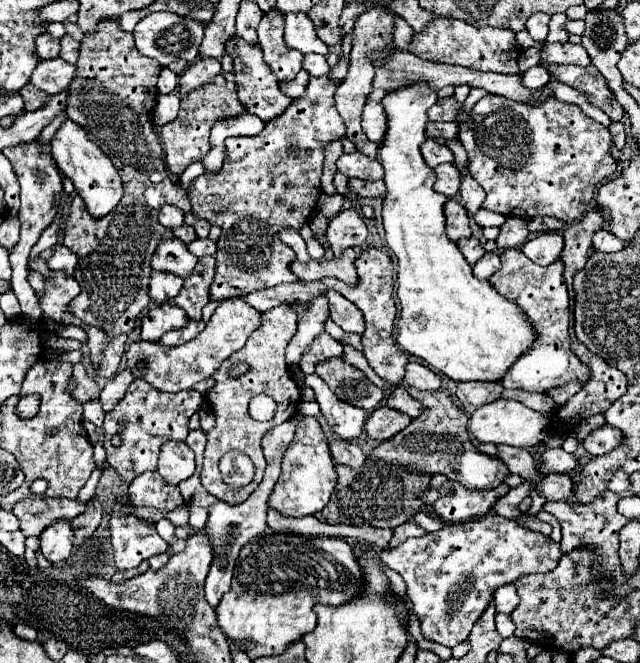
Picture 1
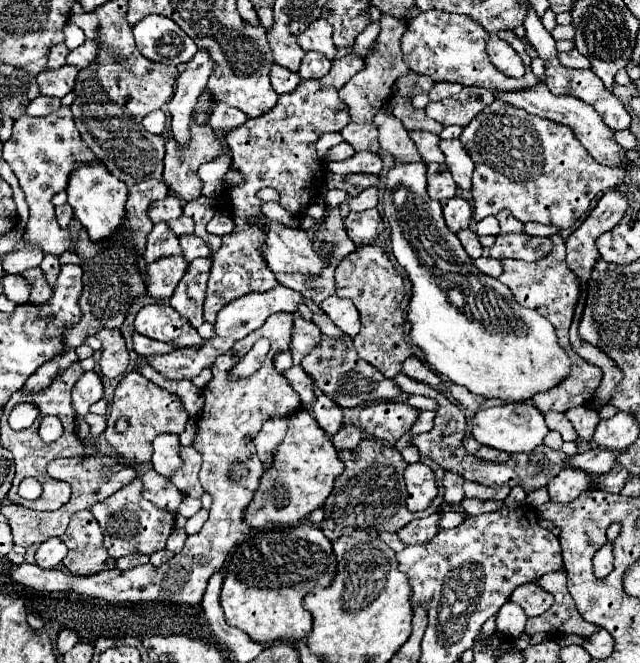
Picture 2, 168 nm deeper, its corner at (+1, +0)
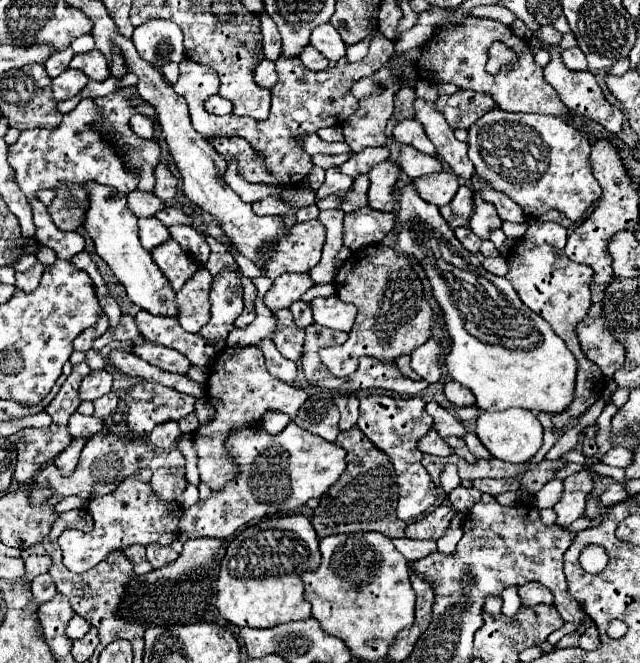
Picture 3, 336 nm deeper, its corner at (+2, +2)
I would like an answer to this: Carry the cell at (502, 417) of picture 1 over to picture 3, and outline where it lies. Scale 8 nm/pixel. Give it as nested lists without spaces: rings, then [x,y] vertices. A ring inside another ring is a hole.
[[[506,409],[498,413],[482,411],[476,421],[476,435],[492,457],[508,463],[526,463],[542,447],[542,425],[528,409]]]

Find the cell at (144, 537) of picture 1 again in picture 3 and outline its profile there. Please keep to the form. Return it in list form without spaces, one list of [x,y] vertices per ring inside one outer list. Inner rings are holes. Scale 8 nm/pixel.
[[[142,469],[132,473],[126,481],[116,487],[114,493],[108,493],[104,497],[94,499],[88,509],[94,517],[94,529],[90,533],[82,531],[64,531],[58,537],[58,545],[64,555],[64,565],[72,573],[86,573],[92,567],[96,567],[104,557],[114,551],[114,549],[126,549],[130,545],[150,545],[150,543],[160,543],[160,545],[170,545],[180,529],[178,521],[182,515],[182,507],[174,503],[164,503],[160,501],[150,487],[150,469]]]

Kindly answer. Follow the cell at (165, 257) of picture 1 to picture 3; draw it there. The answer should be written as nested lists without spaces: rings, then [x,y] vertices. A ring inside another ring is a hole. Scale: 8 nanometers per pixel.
[[[156,217],[140,219],[138,227],[140,227],[140,241],[142,241],[144,249],[148,249],[148,251],[152,251],[154,247],[158,247],[160,243],[170,239],[168,229]]]

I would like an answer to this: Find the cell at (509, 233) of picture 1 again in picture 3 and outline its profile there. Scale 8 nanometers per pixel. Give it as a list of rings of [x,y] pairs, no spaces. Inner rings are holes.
[[[476,175],[472,177],[472,189],[478,191],[484,201],[488,201],[488,203],[492,203],[496,207],[502,221],[512,221],[512,223],[524,223],[526,221],[524,211],[508,195],[492,189],[488,183],[480,181]]]

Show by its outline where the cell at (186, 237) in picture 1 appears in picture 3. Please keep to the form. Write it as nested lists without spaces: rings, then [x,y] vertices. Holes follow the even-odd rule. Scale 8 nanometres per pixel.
[[[166,207],[160,213],[156,213],[156,219],[160,219],[166,227],[170,227],[170,225],[192,225],[192,217],[184,215],[180,209],[172,209],[172,207]]]

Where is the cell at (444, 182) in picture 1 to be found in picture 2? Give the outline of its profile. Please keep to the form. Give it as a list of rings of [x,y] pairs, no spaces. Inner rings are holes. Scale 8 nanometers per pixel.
[[[445,163],[427,165],[427,193],[431,199],[437,199],[437,201],[457,195],[457,185]]]

